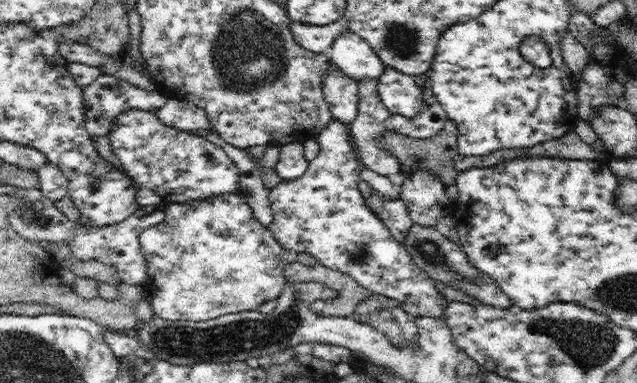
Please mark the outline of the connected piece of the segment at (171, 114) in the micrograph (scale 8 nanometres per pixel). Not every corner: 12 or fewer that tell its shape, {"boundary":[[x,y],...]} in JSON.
{"boundary":[[168,98],[159,119],[191,133],[212,131],[207,112]]}

